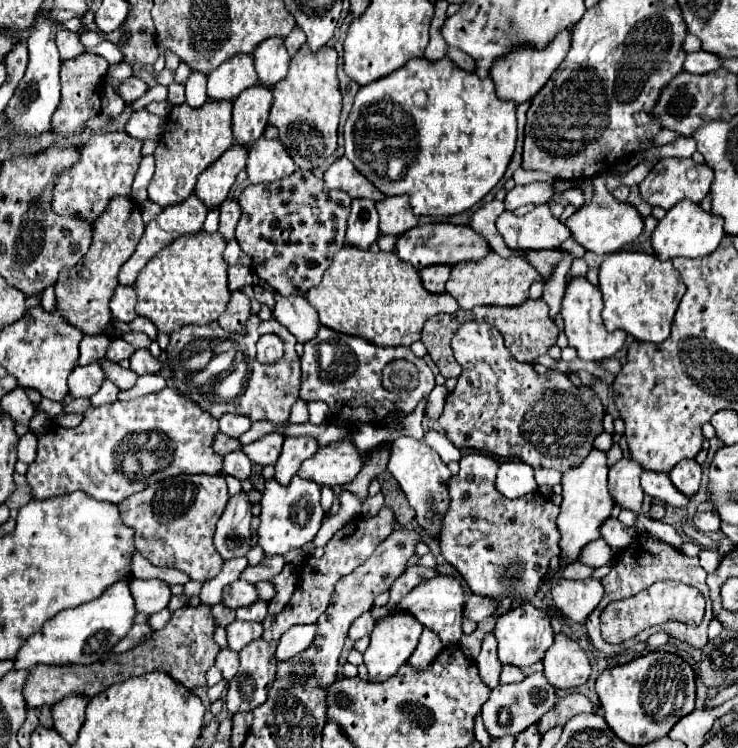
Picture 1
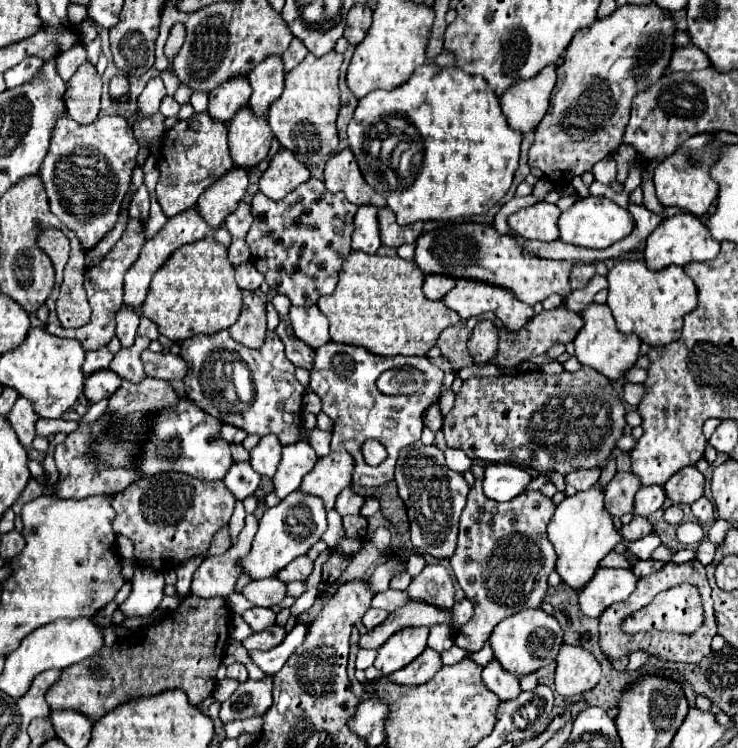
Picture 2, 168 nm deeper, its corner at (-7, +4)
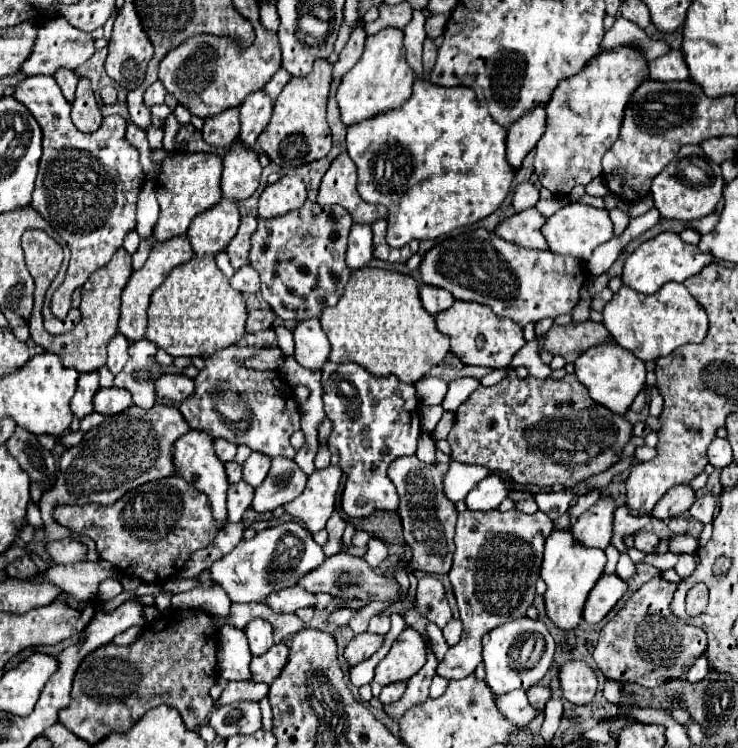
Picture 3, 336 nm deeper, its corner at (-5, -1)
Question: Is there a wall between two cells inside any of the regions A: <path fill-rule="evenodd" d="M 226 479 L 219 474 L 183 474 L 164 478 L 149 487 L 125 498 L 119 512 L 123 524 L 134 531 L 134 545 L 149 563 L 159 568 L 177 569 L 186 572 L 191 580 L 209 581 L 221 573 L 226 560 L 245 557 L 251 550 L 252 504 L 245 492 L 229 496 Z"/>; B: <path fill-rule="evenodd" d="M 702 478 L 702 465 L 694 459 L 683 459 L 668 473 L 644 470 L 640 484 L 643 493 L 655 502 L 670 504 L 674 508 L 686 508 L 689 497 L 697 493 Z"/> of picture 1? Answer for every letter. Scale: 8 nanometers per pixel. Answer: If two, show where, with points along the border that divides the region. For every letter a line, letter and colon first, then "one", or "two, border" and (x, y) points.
A: two, border (230, 496), (216, 521), (213, 535), (214, 546), (225, 561)
B: two, border (668, 473), (670, 481), (688, 497)

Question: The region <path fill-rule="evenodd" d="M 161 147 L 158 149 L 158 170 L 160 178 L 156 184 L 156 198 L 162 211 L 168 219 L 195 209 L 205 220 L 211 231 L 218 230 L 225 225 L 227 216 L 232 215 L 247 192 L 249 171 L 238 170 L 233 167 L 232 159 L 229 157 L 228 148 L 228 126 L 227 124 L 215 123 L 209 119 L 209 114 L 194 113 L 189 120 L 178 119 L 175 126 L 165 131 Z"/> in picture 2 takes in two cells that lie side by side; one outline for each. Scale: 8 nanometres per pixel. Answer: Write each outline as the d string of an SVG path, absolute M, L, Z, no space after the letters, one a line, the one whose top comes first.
M194 113L189 120L178 119L175 126L165 131L158 149L158 170L160 178L156 184L156 198L168 219L182 214L195 206L208 187L233 168L229 157L228 126L215 123L209 114Z
M233 167L200 195L195 210L212 232L225 225L227 216L238 208L247 192L248 173Z

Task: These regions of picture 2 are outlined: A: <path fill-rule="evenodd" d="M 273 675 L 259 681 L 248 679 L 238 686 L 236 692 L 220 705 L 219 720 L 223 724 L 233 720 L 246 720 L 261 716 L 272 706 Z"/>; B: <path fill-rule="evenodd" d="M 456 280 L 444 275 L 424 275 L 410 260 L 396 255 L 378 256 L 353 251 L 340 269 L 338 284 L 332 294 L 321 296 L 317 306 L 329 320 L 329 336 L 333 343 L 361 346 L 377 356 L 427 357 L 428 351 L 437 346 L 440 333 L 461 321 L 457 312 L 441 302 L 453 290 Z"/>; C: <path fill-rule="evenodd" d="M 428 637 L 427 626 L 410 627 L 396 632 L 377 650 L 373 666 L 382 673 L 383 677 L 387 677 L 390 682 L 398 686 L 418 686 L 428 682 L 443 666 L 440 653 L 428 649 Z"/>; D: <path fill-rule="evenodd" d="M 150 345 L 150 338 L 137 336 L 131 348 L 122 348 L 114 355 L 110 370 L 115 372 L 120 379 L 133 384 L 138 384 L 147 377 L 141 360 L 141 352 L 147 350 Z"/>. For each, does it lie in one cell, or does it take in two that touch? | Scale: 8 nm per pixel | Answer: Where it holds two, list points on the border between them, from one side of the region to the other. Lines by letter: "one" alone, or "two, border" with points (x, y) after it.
A: one
B: two, border (425, 275), (422, 282), (422, 293), (429, 299), (440, 301)
C: two, border (426, 646), (423, 652), (412, 662), (393, 671), (387, 677)
D: one

